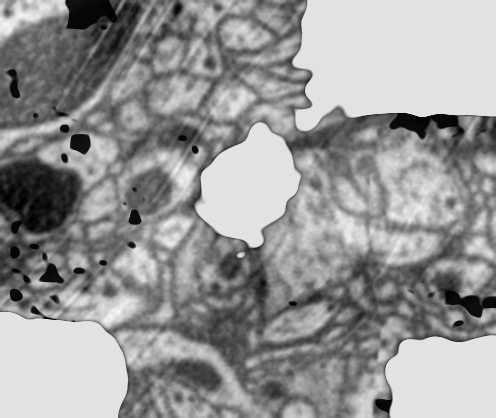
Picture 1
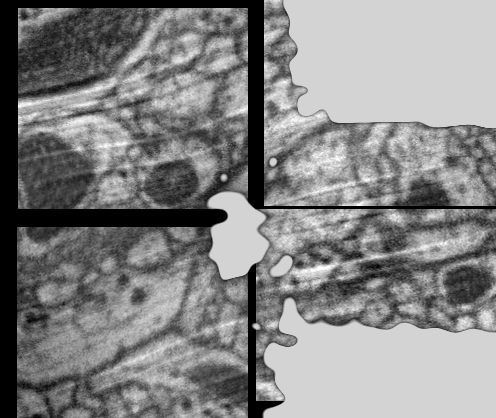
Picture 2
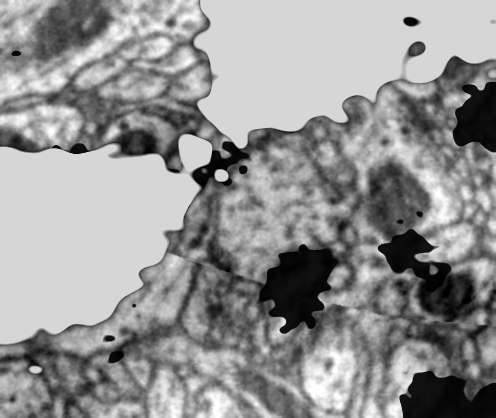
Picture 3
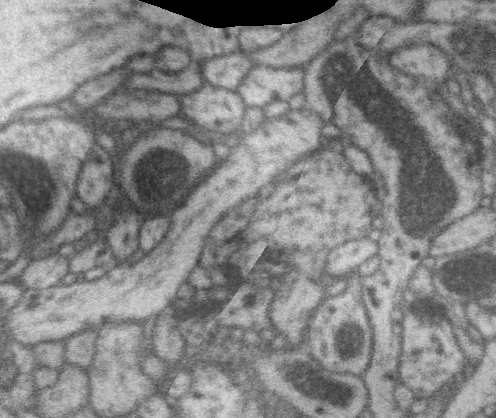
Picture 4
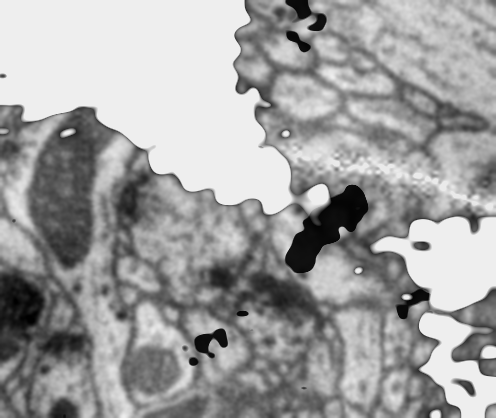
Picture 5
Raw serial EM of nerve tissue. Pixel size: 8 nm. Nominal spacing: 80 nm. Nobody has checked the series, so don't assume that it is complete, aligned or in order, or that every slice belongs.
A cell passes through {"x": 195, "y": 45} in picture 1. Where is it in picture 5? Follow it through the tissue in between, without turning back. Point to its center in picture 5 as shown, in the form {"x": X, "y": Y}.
{"x": 345, "y": 80}

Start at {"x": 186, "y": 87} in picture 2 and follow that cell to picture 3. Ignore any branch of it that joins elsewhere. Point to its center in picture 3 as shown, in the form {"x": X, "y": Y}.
{"x": 133, "y": 86}

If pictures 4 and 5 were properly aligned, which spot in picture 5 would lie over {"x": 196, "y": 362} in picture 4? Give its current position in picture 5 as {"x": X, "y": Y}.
{"x": 323, "y": 386}

